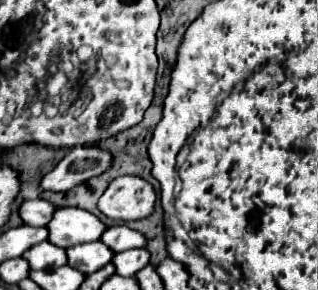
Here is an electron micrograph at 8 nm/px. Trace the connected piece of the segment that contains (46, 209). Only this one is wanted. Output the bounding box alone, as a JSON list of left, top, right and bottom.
[20,198,56,226]

